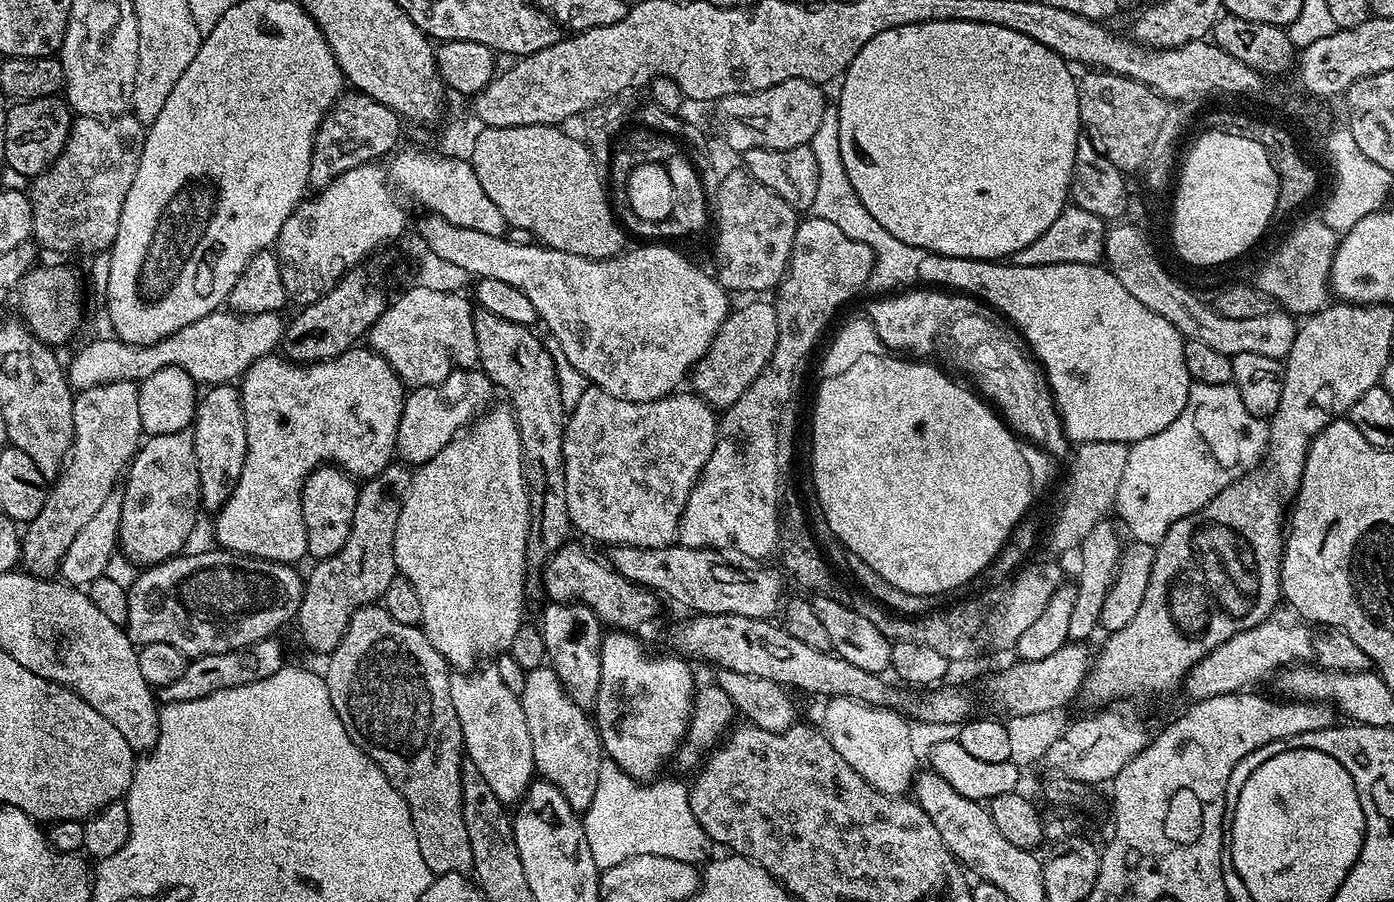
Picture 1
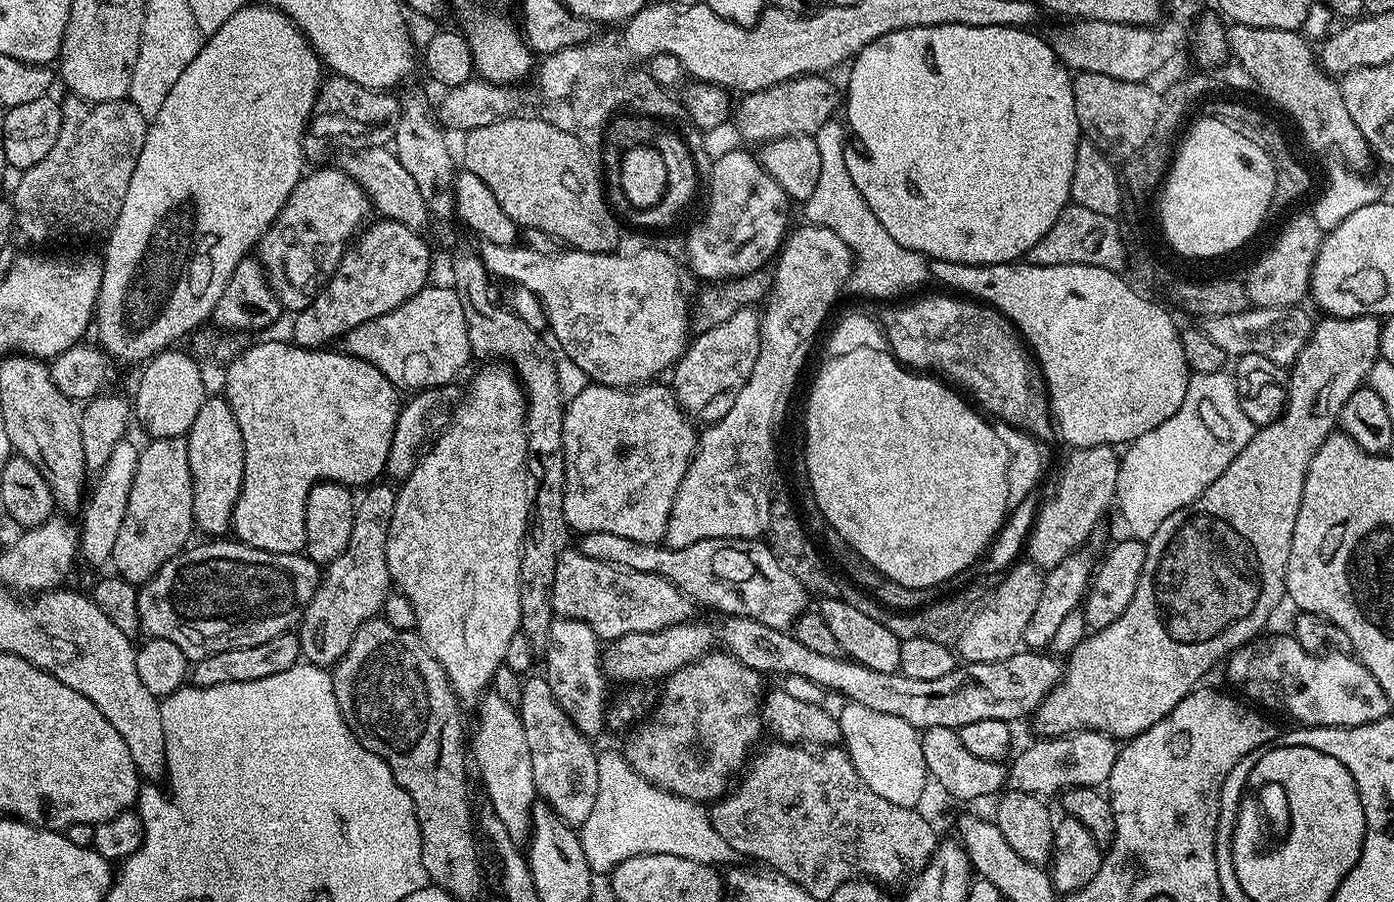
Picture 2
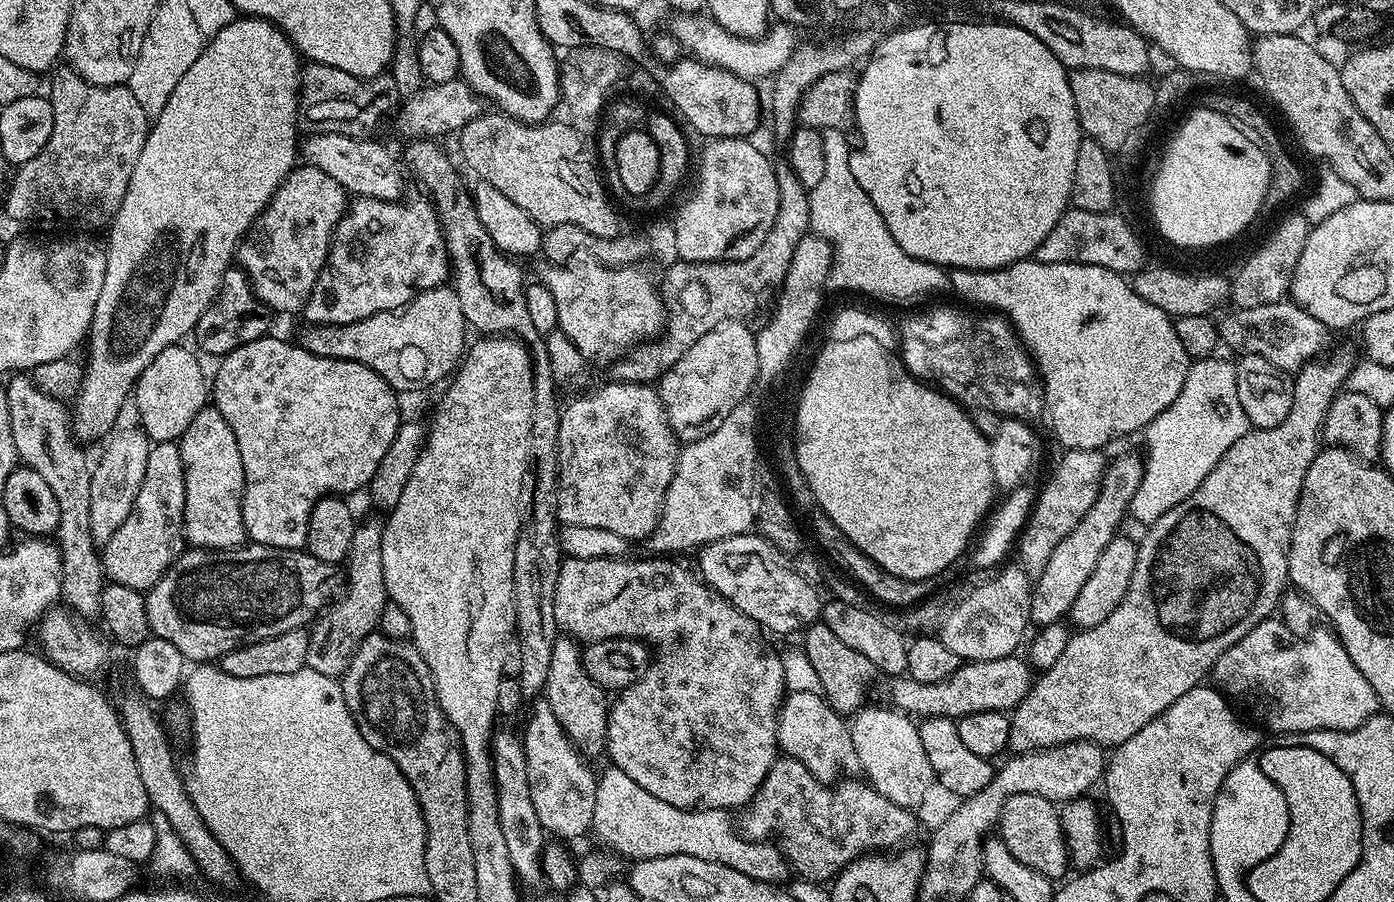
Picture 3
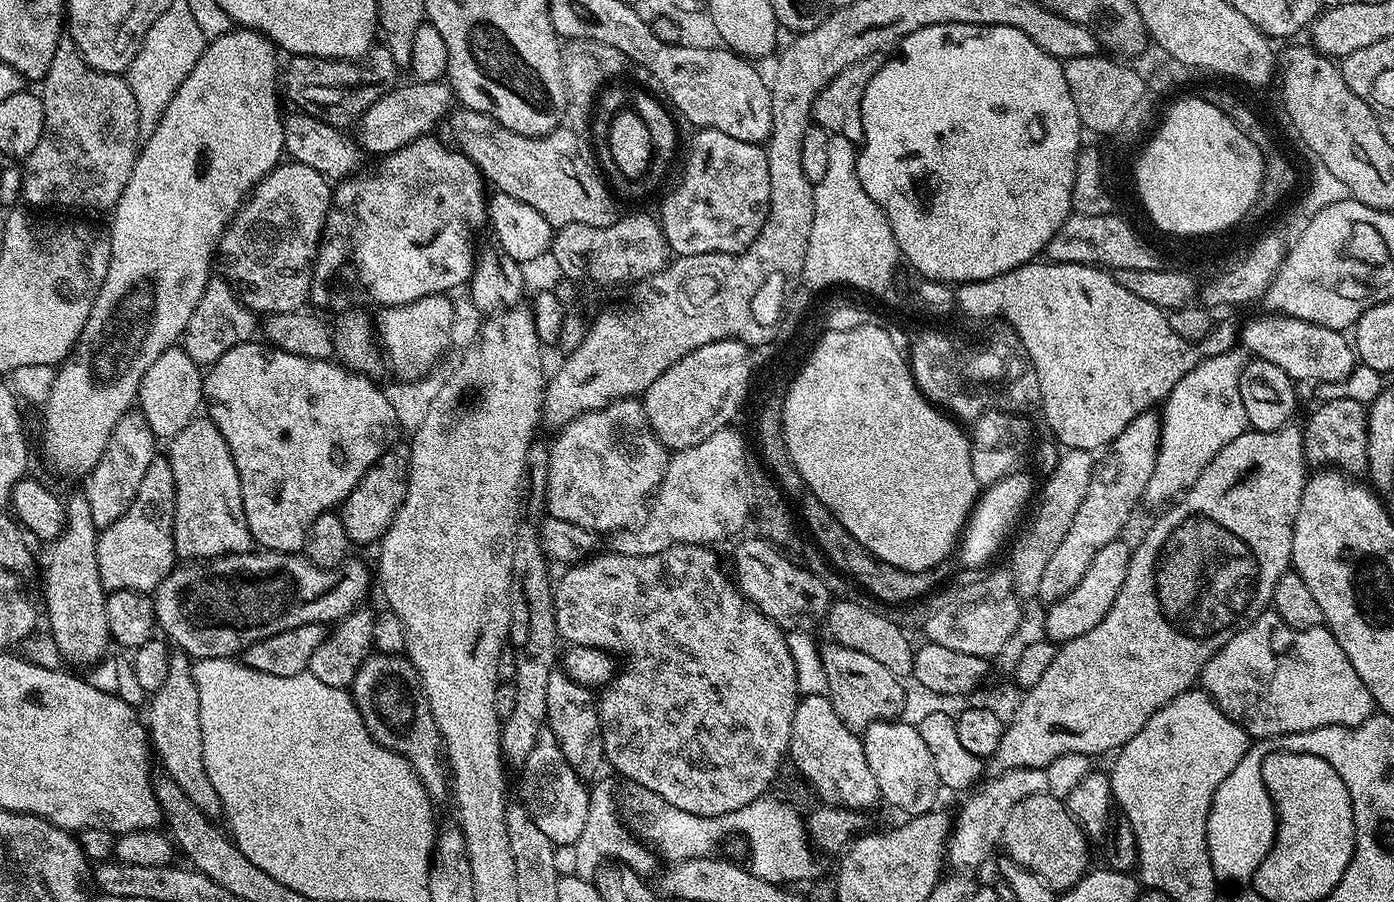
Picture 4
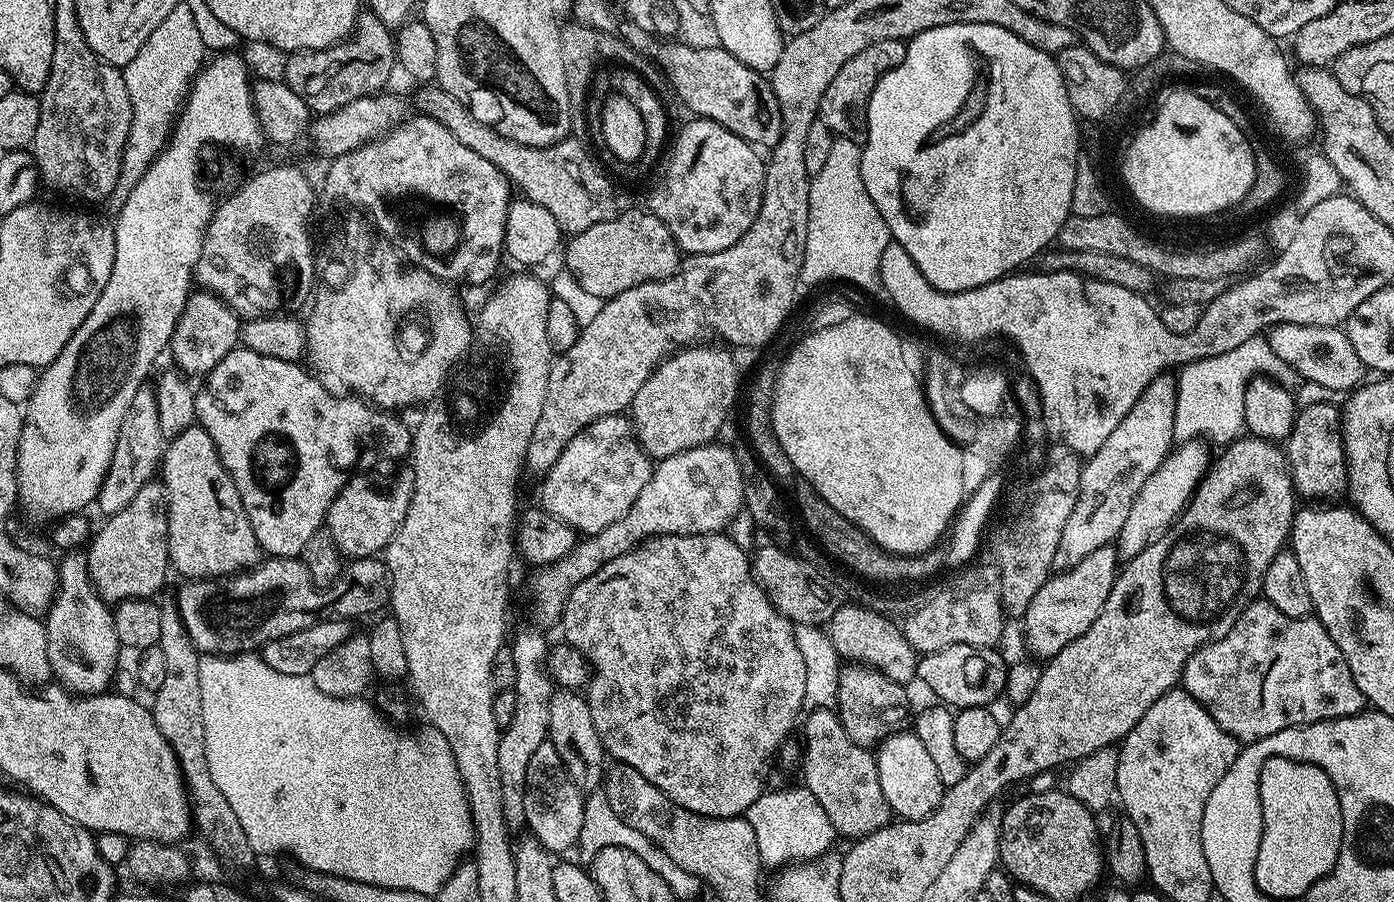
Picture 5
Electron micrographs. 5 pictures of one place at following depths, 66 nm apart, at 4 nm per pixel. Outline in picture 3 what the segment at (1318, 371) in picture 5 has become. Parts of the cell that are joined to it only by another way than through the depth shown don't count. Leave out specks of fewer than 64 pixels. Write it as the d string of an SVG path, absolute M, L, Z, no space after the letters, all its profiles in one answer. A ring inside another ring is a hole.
M1283 300L1232 312L1219 321L1219 339L1224 346L1226 344L1236 351L1237 355L1258 354L1259 357L1269 359L1279 369L1294 374L1326 350L1329 329L1293 301Z

